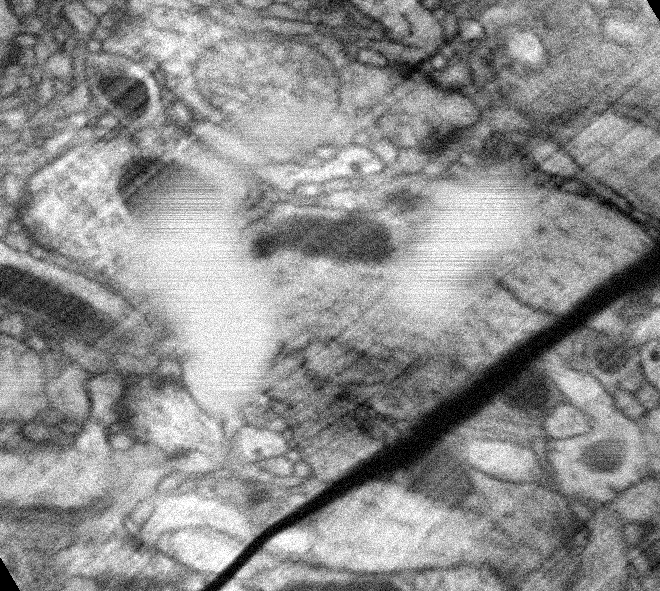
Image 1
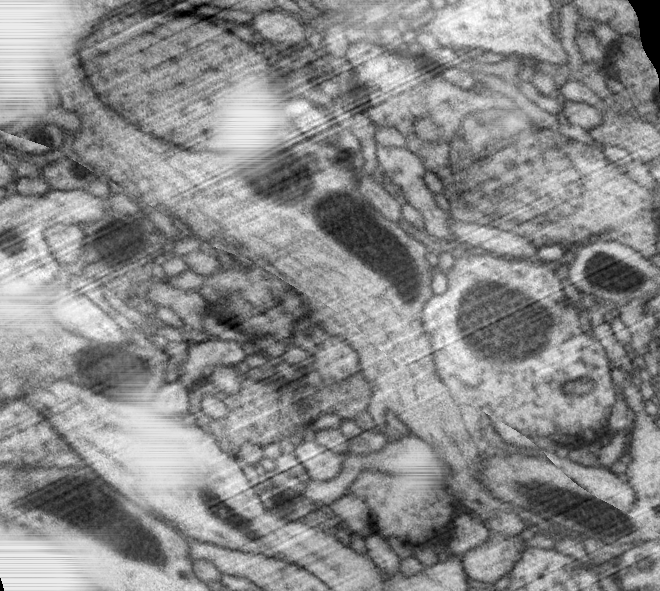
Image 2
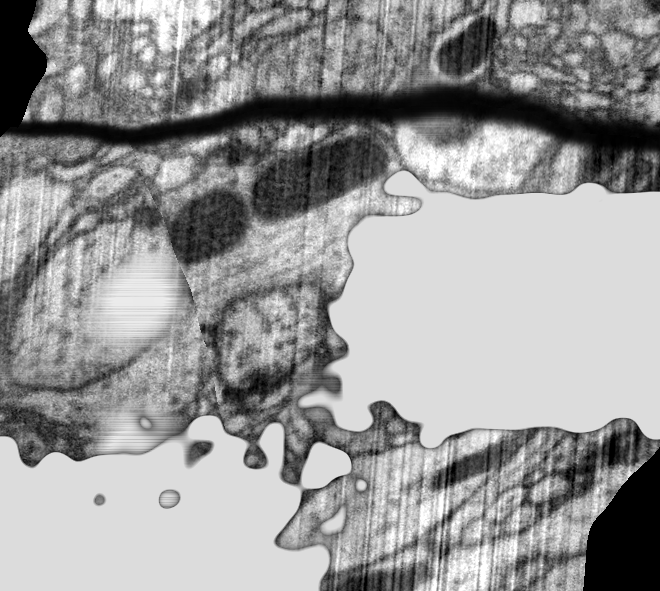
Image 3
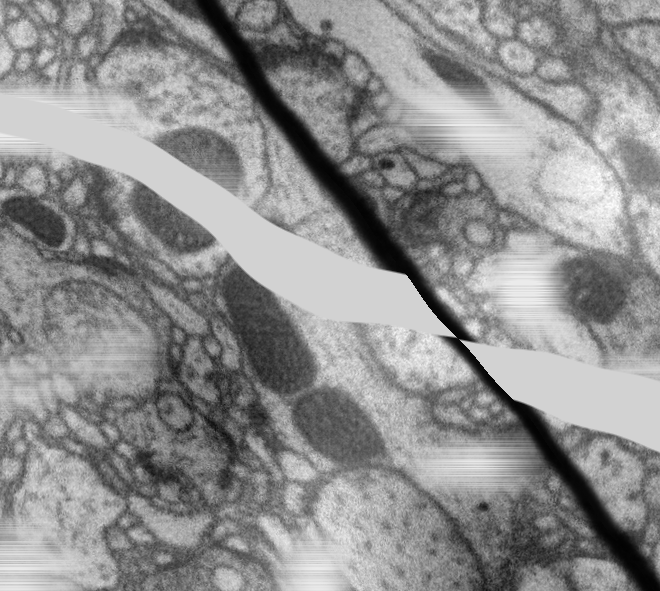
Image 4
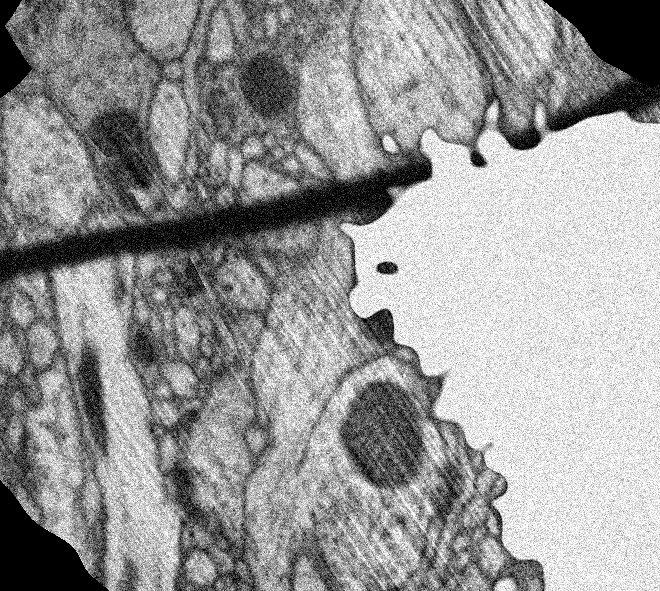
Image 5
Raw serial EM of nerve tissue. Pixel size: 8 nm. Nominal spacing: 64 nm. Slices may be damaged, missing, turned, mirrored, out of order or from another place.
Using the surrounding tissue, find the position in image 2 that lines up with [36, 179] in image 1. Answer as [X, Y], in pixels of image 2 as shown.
[611, 398]

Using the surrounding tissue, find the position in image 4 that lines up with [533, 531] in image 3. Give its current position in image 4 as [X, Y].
[540, 17]

